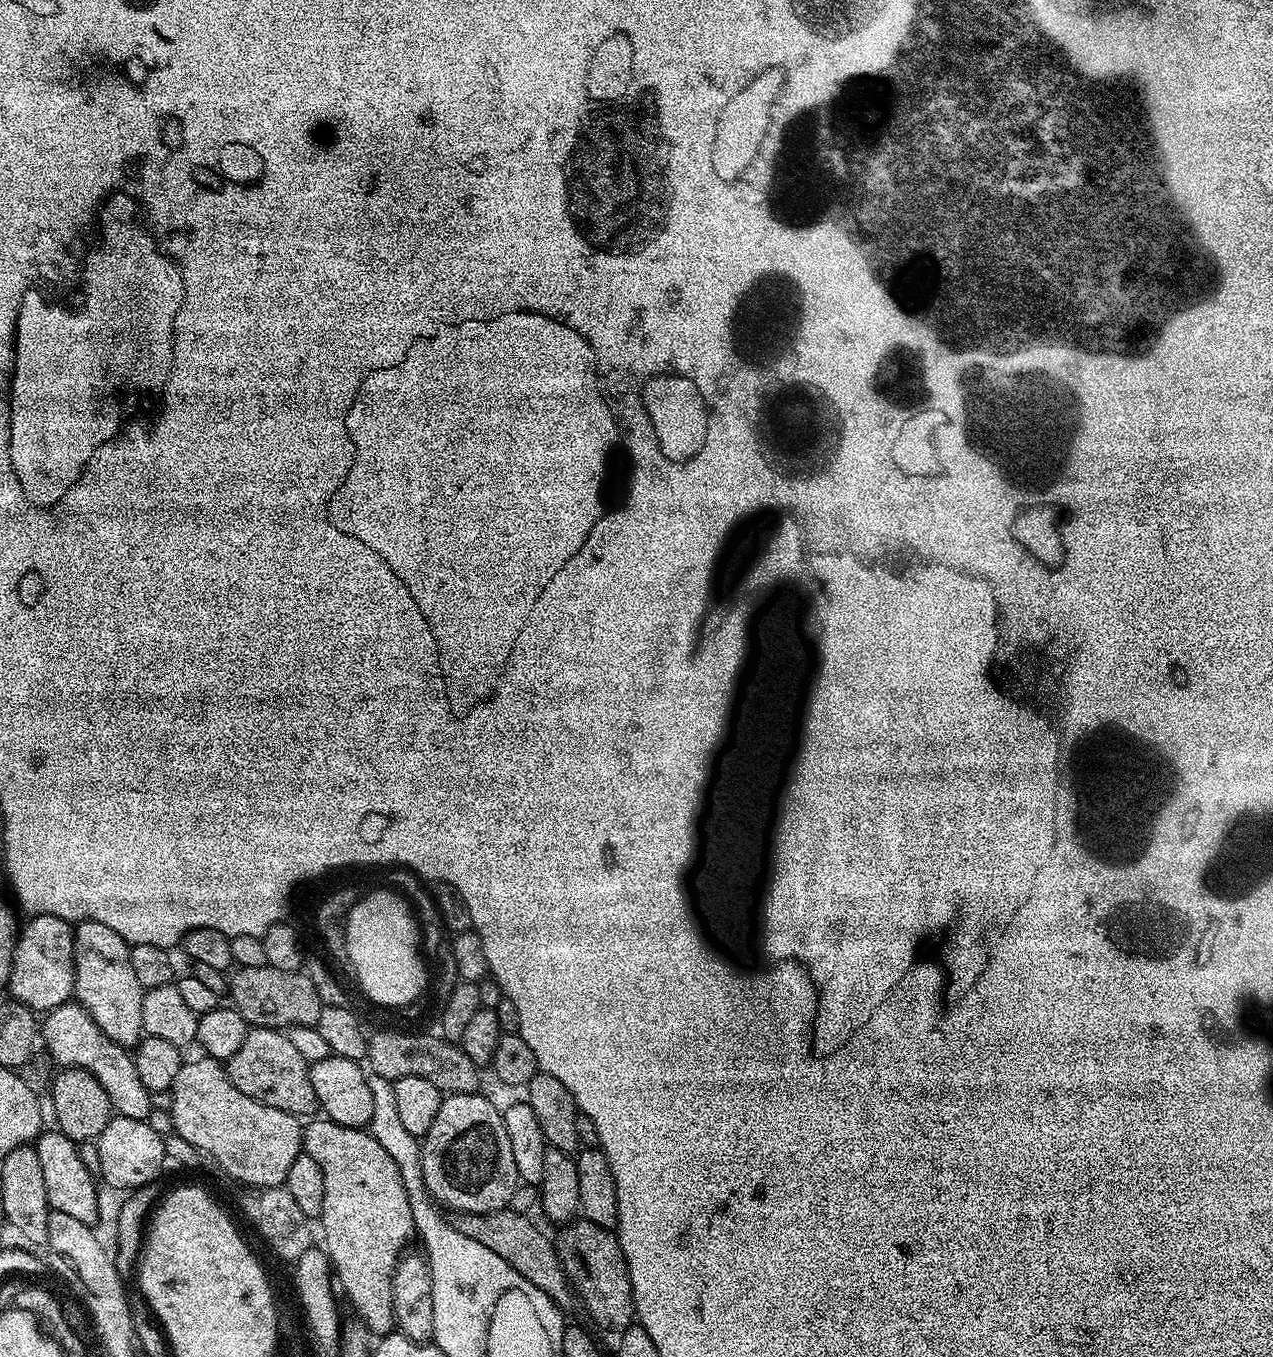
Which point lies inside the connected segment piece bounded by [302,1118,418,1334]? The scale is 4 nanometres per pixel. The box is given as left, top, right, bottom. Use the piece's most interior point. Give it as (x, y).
(366, 1216)

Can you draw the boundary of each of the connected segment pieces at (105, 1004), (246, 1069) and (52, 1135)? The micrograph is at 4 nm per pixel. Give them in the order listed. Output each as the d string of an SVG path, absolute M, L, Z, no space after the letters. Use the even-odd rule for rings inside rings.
M93 920L79 921L73 929L72 958L75 962L74 994L79 1004L85 1008L90 1018L98 1024L98 1030L114 1042L129 1050L135 1049L142 1039L142 998L146 989L138 982L134 970L130 967L129 945L110 926Z
M252 1028L246 1034L246 1042L242 1042L242 1047L234 1053L234 1058L227 1060L226 1071L230 1082L234 1082L234 1086L238 1086L238 1090L242 1090L242 1094L246 1094L266 1106L286 1110L299 1118L307 1117L317 1111L314 1087L310 1082L310 1063L298 1054L297 1047L290 1042L290 1038L283 1031L274 1028Z
M58 1130L41 1131L34 1141L38 1154L38 1162L42 1166L42 1178L46 1181L46 1198L49 1209L53 1212L70 1214L78 1218L78 1222L95 1225L96 1215L101 1215L99 1198L97 1196L98 1184L94 1179L94 1172L88 1169L86 1161L80 1157L77 1141L66 1138ZM92 1176L93 1180L92 1181Z

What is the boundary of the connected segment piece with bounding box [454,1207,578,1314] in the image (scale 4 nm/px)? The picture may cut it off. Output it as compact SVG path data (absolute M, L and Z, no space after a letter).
M511 1207L500 1208L498 1211L490 1211L484 1215L470 1215L461 1213L454 1220L454 1227L459 1233L468 1238L474 1238L486 1249L491 1250L502 1258L512 1269L520 1274L532 1285L546 1293L561 1311L570 1314L578 1301L576 1293L565 1278L564 1268L561 1266L557 1252L552 1246L551 1237L544 1234L525 1213Z

